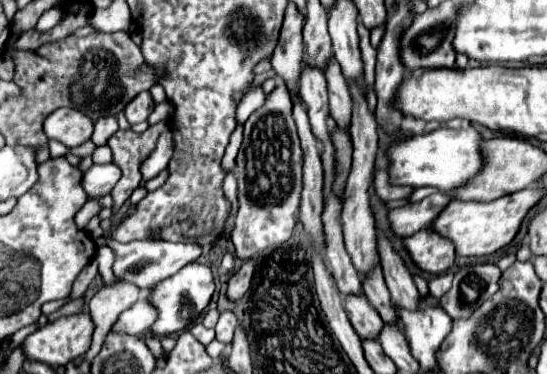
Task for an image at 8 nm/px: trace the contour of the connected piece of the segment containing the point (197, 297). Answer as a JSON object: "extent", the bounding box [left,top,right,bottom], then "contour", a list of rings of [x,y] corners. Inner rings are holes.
{"extent":[149,261,215,337],"contour":[[[197,261],[183,267],[175,275],[171,275],[171,279],[157,283],[151,289],[151,295],[149,295],[151,303],[159,311],[159,319],[153,323],[151,333],[157,335],[157,337],[163,337],[163,335],[169,335],[169,333],[179,333],[185,327],[189,327],[193,317],[199,317],[203,313],[203,309],[209,305],[213,291],[215,291],[215,283],[213,283],[211,269],[203,263],[197,263]]]}

